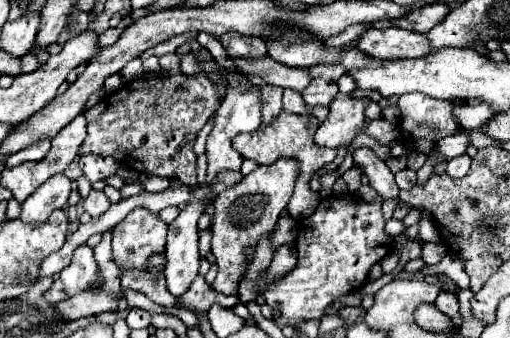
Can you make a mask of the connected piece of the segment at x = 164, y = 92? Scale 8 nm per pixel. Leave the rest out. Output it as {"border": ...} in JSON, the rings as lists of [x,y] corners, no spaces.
{"border":[[[204,48],[196,52],[196,60],[200,70],[196,74],[178,72],[174,76],[138,78],[126,82],[122,88],[100,100],[96,106],[84,110],[88,136],[82,142],[78,156],[110,156],[122,166],[140,174],[178,178],[184,184],[194,184],[194,138],[222,104],[222,94],[218,86],[204,70],[208,60],[212,60],[214,64],[216,60]]]}

